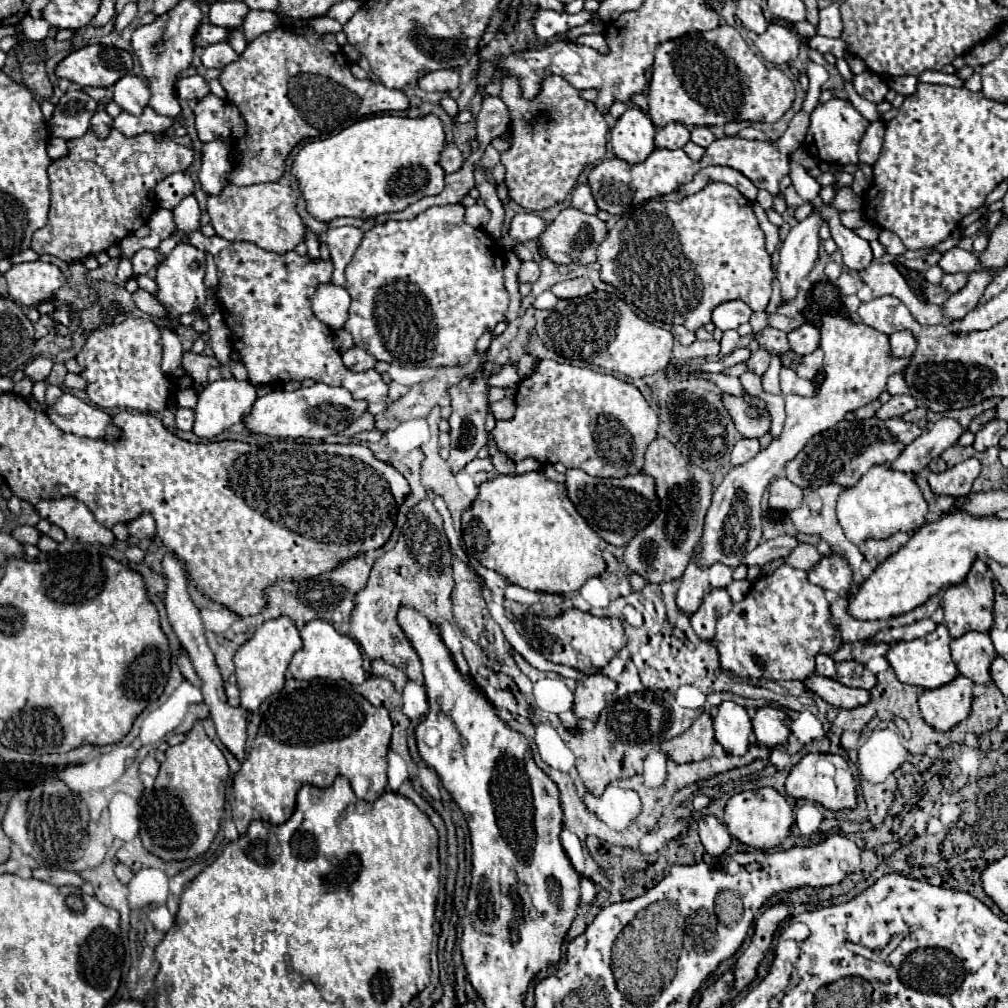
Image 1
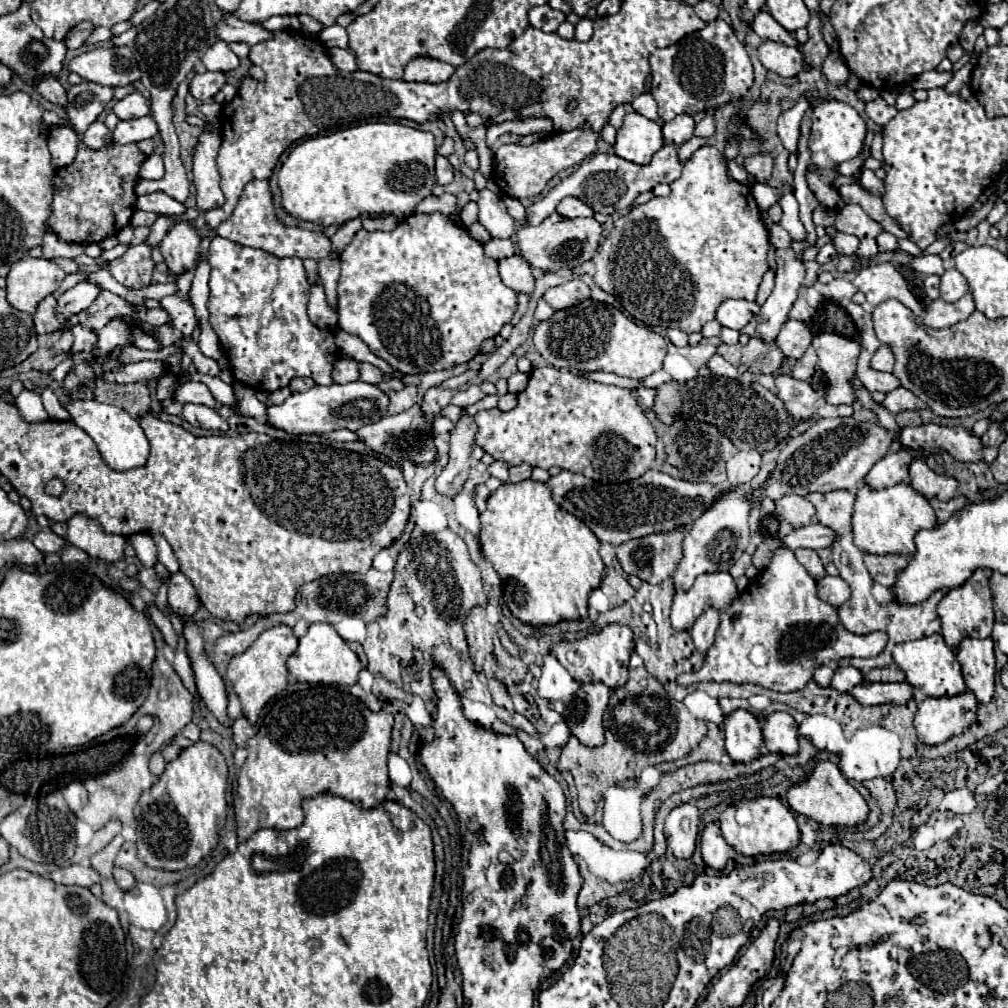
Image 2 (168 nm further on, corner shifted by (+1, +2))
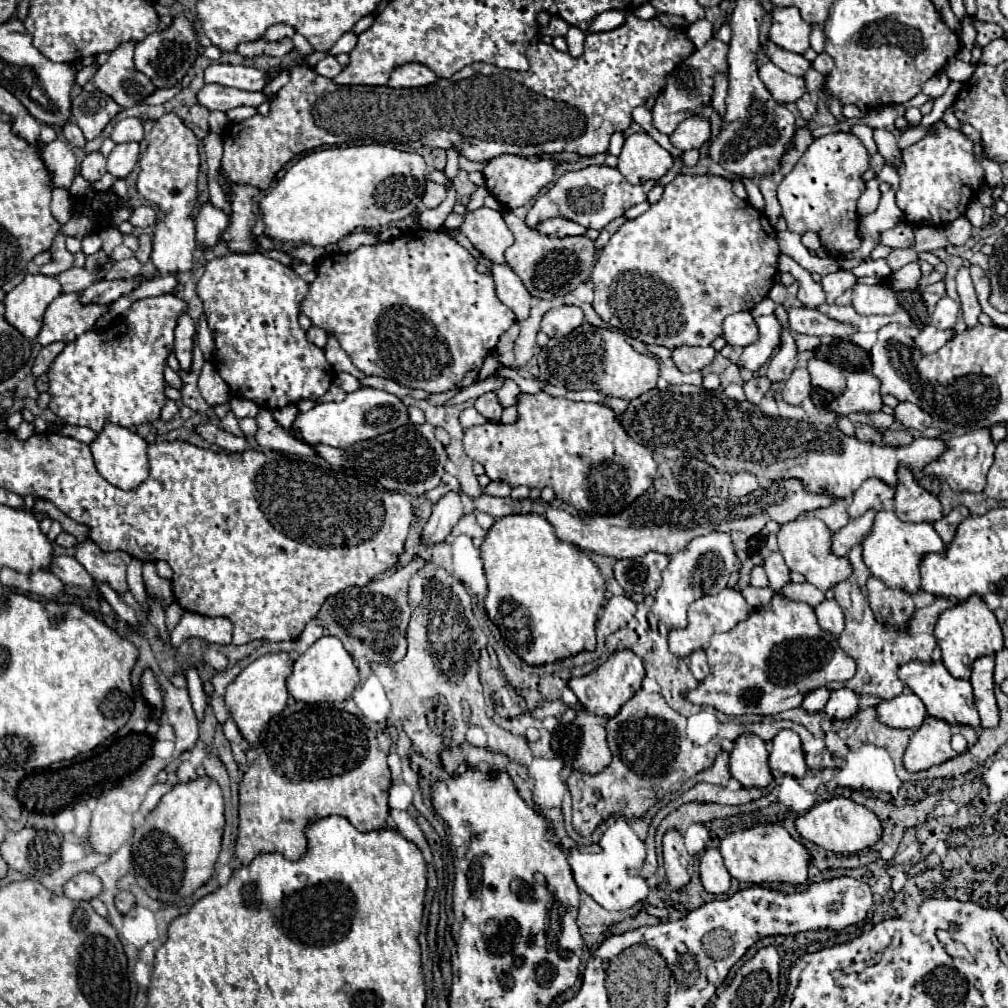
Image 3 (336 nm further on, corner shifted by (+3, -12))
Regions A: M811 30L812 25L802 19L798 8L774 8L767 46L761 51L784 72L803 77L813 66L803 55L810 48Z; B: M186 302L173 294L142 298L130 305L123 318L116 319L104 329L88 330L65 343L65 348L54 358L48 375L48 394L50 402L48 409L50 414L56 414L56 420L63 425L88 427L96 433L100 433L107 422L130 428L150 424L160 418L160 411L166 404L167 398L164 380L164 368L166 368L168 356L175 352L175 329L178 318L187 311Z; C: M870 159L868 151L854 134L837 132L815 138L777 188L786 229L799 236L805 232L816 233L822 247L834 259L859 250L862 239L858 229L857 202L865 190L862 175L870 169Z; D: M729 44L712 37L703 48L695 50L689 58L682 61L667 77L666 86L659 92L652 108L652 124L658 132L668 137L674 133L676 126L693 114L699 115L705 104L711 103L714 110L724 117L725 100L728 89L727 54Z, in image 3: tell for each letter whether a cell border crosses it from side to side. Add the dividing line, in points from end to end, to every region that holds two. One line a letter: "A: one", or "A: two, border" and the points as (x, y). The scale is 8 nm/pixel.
A: two, border (768, 40), (785, 49), (802, 55)
B: one
C: one
D: two, border (725, 74), (719, 71), (713, 77), (711, 102)

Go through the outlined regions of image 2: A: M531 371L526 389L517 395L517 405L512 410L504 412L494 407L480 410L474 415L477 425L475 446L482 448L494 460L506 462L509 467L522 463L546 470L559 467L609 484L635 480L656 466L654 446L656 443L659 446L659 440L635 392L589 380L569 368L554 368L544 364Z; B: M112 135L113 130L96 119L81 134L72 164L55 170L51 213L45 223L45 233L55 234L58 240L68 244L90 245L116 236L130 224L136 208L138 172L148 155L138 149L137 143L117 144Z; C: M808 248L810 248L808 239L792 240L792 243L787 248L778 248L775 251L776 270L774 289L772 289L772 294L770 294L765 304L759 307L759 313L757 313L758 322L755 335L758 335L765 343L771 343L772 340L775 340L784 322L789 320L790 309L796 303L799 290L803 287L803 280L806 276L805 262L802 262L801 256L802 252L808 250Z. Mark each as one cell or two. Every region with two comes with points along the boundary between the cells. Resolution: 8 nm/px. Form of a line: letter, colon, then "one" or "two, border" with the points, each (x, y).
A: one
B: two, border (82, 139), (89, 147), (94, 149), (113, 141)
C: one

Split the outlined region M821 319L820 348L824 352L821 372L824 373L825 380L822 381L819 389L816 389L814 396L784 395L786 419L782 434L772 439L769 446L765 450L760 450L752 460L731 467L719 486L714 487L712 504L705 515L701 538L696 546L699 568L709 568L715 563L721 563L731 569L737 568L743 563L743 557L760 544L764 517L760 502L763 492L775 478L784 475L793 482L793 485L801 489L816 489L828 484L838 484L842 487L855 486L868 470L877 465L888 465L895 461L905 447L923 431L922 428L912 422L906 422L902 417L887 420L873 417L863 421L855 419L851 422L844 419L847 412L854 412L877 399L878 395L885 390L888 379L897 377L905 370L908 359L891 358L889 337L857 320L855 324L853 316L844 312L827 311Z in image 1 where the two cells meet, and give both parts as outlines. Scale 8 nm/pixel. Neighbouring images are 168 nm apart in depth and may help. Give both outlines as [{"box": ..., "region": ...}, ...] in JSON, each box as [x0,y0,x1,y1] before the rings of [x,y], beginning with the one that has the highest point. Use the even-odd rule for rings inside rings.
[{"box":[696,311,908,569],"region":[[[827,311],[821,319],[820,348],[824,352],[821,372],[824,373],[825,380],[822,381],[823,383],[819,386],[819,389],[816,389],[814,396],[784,395],[786,419],[782,434],[778,438],[772,439],[769,446],[765,450],[760,450],[752,460],[745,464],[731,467],[731,470],[727,472],[722,482],[719,483],[719,486],[714,487],[712,504],[705,515],[701,538],[696,546],[699,568],[705,569],[712,564],[721,563],[734,569],[739,564],[742,564],[743,557],[751,550],[754,550],[762,540],[762,520],[764,515],[760,502],[762,501],[763,492],[770,485],[770,482],[784,475],[785,463],[793,460],[813,436],[833,428],[840,420],[844,420],[847,412],[854,412],[877,399],[878,395],[885,390],[888,379],[897,377],[908,365],[908,359],[890,357],[889,337],[887,335],[857,320],[857,324],[855,324],[853,316],[844,312],[834,313]]]},{"box":[784,417,922,489],"region":[[[873,417],[851,422],[840,420],[833,428],[813,436],[793,460],[786,462],[784,476],[801,489],[816,489],[828,484],[855,486],[868,470],[895,461],[922,431],[922,428],[912,422],[906,422],[902,417],[887,420]]]}]

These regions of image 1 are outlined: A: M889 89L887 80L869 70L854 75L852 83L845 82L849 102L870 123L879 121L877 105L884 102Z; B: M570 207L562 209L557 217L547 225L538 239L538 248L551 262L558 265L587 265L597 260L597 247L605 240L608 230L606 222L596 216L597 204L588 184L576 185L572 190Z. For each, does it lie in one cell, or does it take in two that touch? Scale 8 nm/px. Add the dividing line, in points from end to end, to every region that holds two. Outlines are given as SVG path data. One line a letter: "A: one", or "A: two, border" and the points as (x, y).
A: two, border (852, 83), (853, 88), (862, 97), (876, 105)
B: two, border (570, 207), (583, 212), (595, 215)

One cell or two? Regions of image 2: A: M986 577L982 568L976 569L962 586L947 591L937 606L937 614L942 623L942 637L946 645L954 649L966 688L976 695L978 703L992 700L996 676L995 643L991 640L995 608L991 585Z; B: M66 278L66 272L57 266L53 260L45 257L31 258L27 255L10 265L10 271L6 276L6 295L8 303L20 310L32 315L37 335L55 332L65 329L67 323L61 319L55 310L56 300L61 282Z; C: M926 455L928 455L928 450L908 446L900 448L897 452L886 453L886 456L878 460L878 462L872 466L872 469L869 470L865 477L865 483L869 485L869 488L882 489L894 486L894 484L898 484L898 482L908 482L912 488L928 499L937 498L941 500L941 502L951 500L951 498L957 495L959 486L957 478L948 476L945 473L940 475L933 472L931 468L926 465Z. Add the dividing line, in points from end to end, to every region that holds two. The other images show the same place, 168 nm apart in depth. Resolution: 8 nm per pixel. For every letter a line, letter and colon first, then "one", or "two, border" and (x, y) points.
A: two, border (990, 638), (964, 637), (954, 648)
B: two, border (56, 294), (50, 293), (47, 295), (36, 306), (33, 315)
C: two, border (924, 458), (918, 457), (908, 466), (908, 481)

